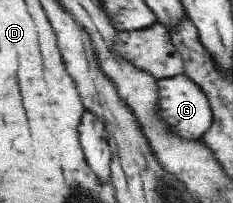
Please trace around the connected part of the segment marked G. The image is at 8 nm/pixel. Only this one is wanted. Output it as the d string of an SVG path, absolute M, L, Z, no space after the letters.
M179 75L173 78L158 79L160 88L161 104L158 107L158 114L161 118L166 118L166 126L180 138L190 138L190 140L201 140L214 124L213 108L210 104L209 96L202 90L198 83L194 83L188 76Z

